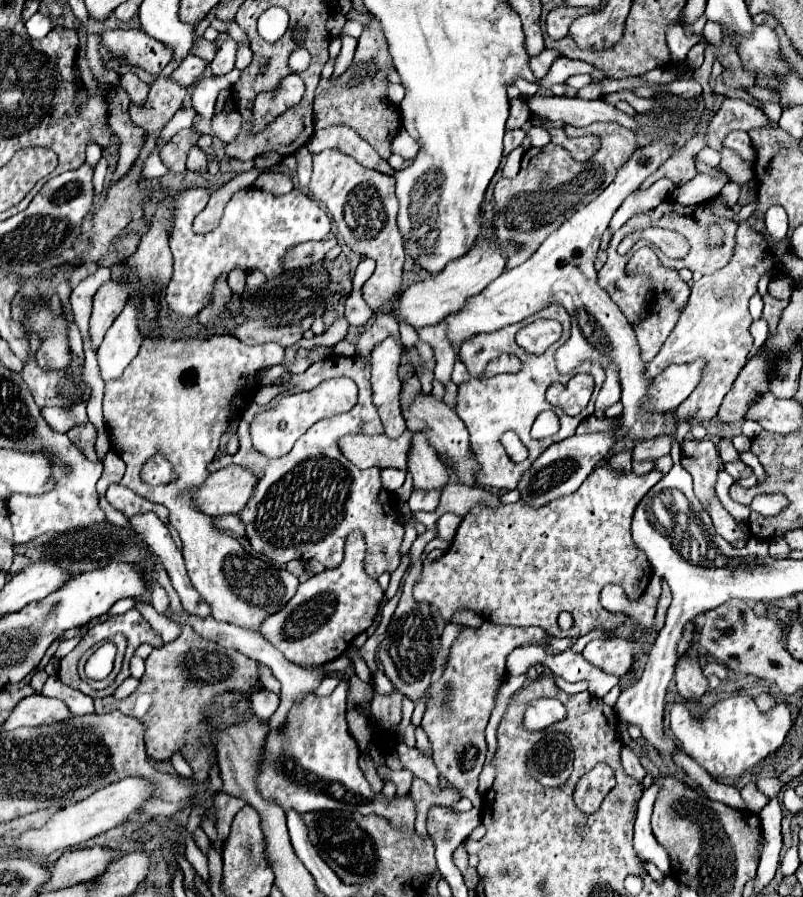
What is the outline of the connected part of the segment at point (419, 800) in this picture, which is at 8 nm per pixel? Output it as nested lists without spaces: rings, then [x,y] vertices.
[[[413,777],[413,785],[411,785],[411,797],[417,803],[417,821],[415,821],[415,829],[421,837],[427,837],[427,811],[431,805],[447,805],[447,803],[457,803],[461,797],[457,797],[457,793],[453,793],[453,789],[437,789],[433,791],[423,779]]]

